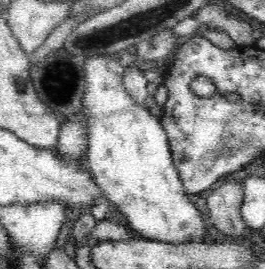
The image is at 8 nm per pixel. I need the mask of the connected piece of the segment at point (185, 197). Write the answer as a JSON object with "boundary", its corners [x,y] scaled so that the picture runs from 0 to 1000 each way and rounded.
{"boundary":[[[358,208],[317,223],[325,323],[306,390],[309,416],[328,435],[332,546],[321,613],[366,688],[389,703],[404,743],[479,807],[494,859],[521,885],[645,907],[781,903],[781,888],[766,900],[766,870],[789,870],[796,848],[785,807],[743,781],[728,732],[698,706],[675,636],[653,610],[638,517],[608,465],[604,435],[589,439],[558,401],[502,375],[502,361],[472,331],[464,268],[475,257],[442,208]]]}

